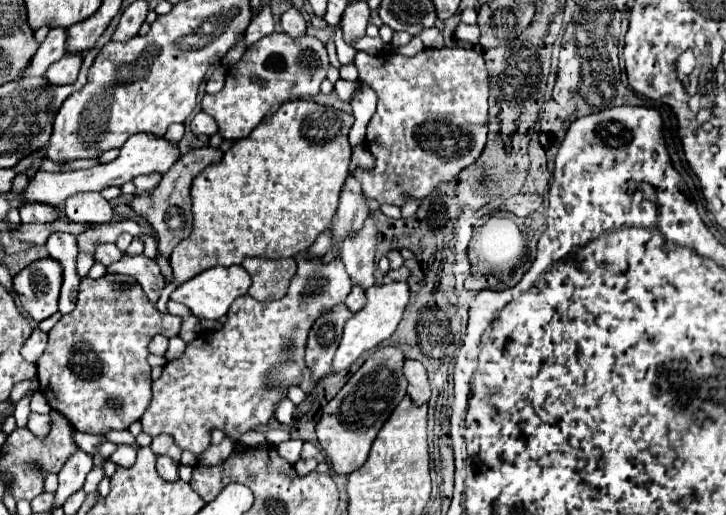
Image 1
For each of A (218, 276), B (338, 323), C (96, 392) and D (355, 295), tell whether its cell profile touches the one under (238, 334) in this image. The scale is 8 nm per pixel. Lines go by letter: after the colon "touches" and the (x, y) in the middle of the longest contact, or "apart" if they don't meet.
A: touches (234, 301)
B: touches (311, 329)
C: touches (149, 401)
D: touches (348, 294)

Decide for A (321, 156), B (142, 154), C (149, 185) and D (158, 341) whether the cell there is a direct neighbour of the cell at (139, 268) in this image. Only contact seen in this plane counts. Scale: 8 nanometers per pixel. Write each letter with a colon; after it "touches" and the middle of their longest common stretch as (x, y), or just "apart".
A: touches (160, 294)
B: apart
C: apart
D: apart

